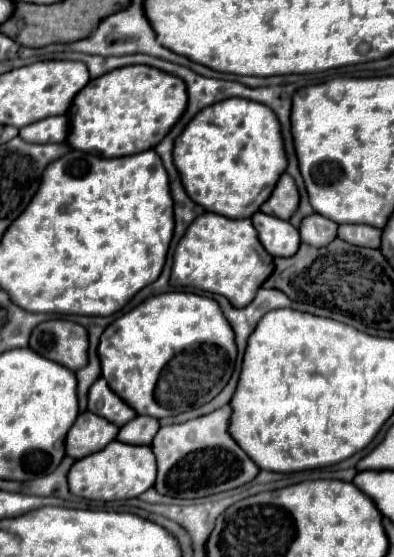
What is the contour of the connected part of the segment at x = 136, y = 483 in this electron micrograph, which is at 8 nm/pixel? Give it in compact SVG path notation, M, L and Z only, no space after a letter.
M112 441L102 451L78 459L68 473L68 487L74 495L98 501L120 501L138 497L140 493L148 491L154 485L154 481L156 459L152 455L152 449L146 445L126 445L120 441Z

